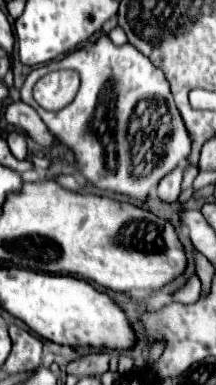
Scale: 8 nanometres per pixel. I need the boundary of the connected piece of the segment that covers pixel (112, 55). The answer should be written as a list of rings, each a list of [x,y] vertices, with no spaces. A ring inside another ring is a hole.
[[[106,34],[92,44],[72,50],[62,60],[32,70],[20,96],[38,112],[58,142],[74,152],[78,170],[88,184],[100,190],[118,192],[146,202],[150,190],[190,156],[192,136],[174,104],[164,72],[132,44],[114,46]],[[58,68],[78,70],[82,86],[72,104],[60,112],[46,112],[32,98],[32,88],[46,72]]]

